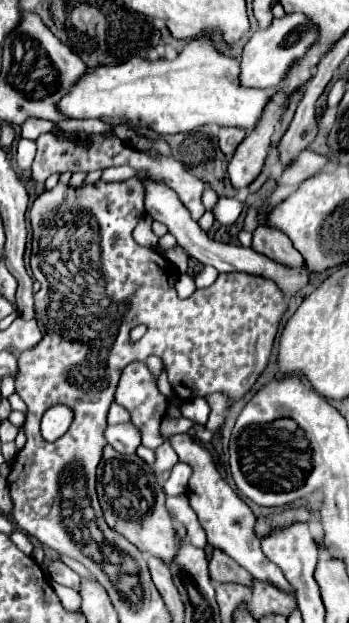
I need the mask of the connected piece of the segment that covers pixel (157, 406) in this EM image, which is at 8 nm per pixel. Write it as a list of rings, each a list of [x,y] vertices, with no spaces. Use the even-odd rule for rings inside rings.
[[[134,361],[122,371],[120,383],[116,387],[116,403],[122,405],[130,413],[132,423],[142,431],[142,445],[155,450],[165,441],[162,433],[160,433],[160,421],[164,417],[162,413],[164,413],[164,407],[166,407],[166,397],[154,385],[152,375],[150,375],[150,371],[144,363]]]

